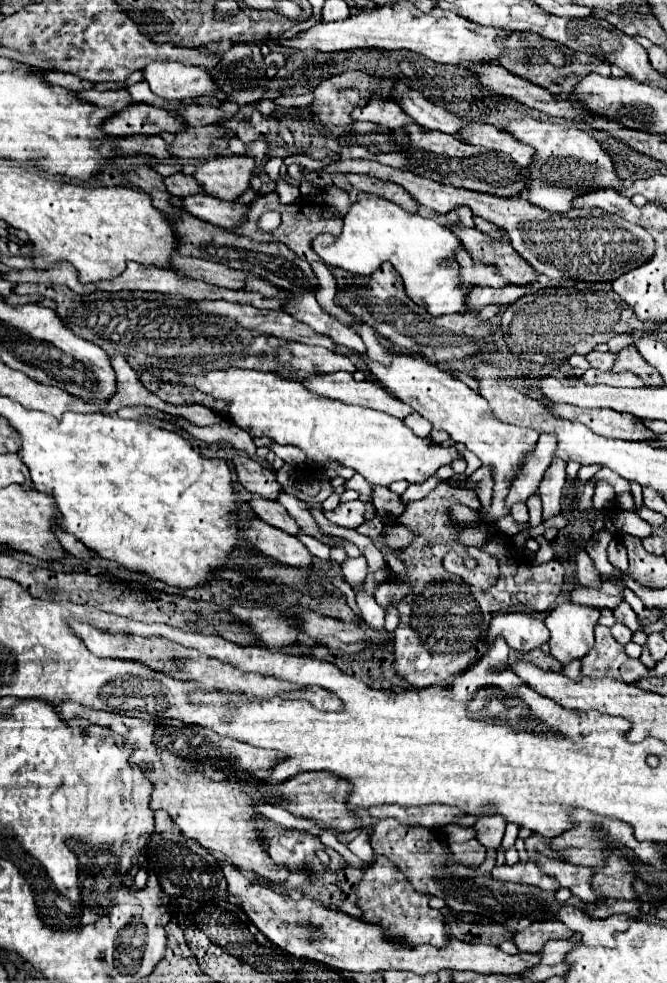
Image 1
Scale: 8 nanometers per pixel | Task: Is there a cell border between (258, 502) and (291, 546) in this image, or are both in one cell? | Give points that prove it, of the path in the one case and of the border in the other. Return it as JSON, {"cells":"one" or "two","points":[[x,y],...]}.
{"cells":"two","points":[[256,516],[265,523],[270,523],[273,527],[278,527],[289,535],[297,536]]}

